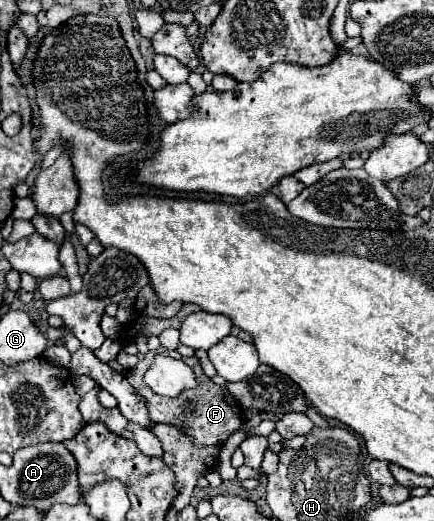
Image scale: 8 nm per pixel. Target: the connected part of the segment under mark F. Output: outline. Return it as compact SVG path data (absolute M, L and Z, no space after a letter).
M149 351L131 371L127 371L127 381L131 383L131 387L141 393L147 401L147 409L149 409L149 419L151 423L167 423L177 427L181 433L189 435L193 439L195 445L221 445L225 443L235 431L241 429L243 425L243 411L239 407L239 403L233 399L233 395L229 395L229 391L225 391L225 387L215 385L201 369L201 363L197 357L183 357L183 361L187 365L193 367L193 373L197 377L197 387L189 389L187 393L181 393L177 397L159 397L157 393L151 391L151 387L145 385L143 375L149 369L149 365L153 363L157 351Z

